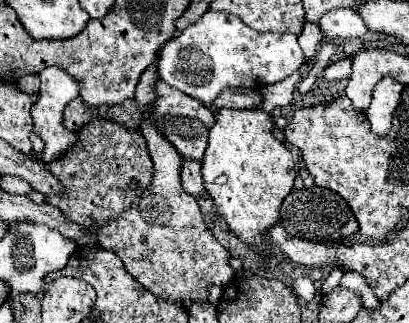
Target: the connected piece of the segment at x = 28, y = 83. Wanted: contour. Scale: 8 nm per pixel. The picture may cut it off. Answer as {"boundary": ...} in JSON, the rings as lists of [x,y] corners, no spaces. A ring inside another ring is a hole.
{"boundary":[[[24,75],[22,79],[18,79],[16,87],[22,91],[22,93],[38,93],[38,87],[40,87],[40,77],[38,75]]]}

